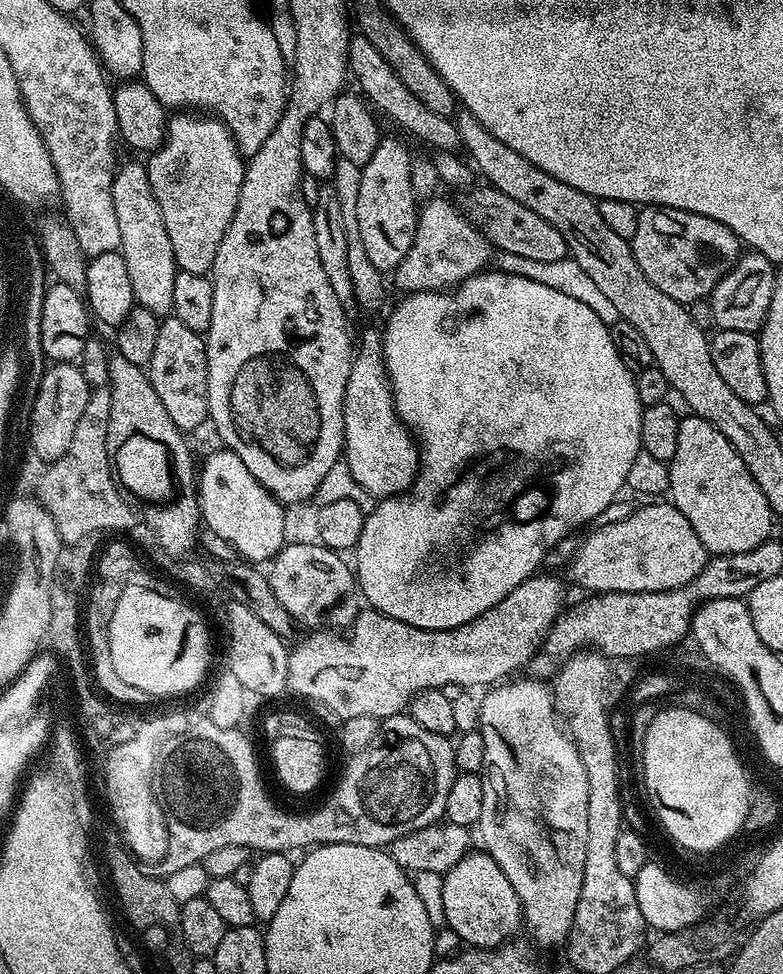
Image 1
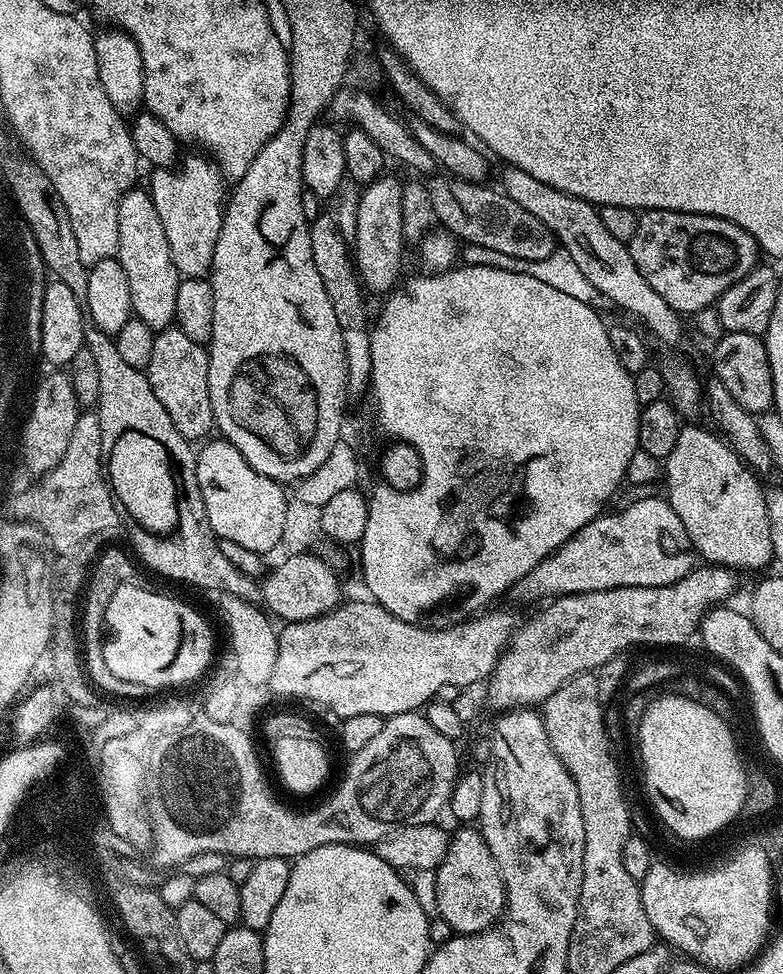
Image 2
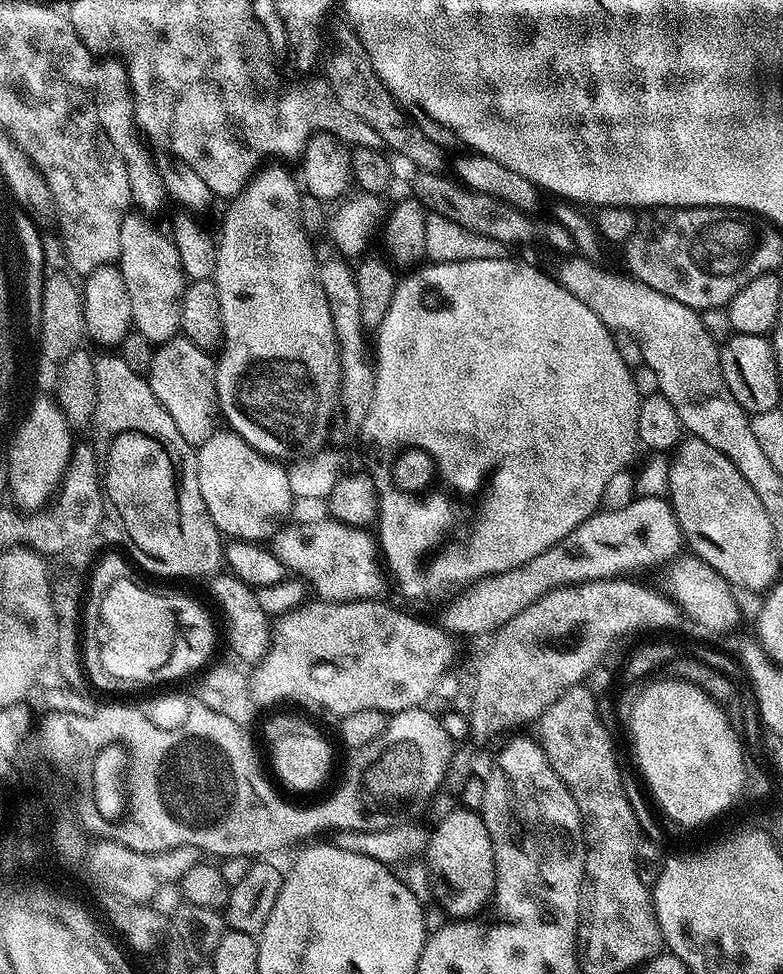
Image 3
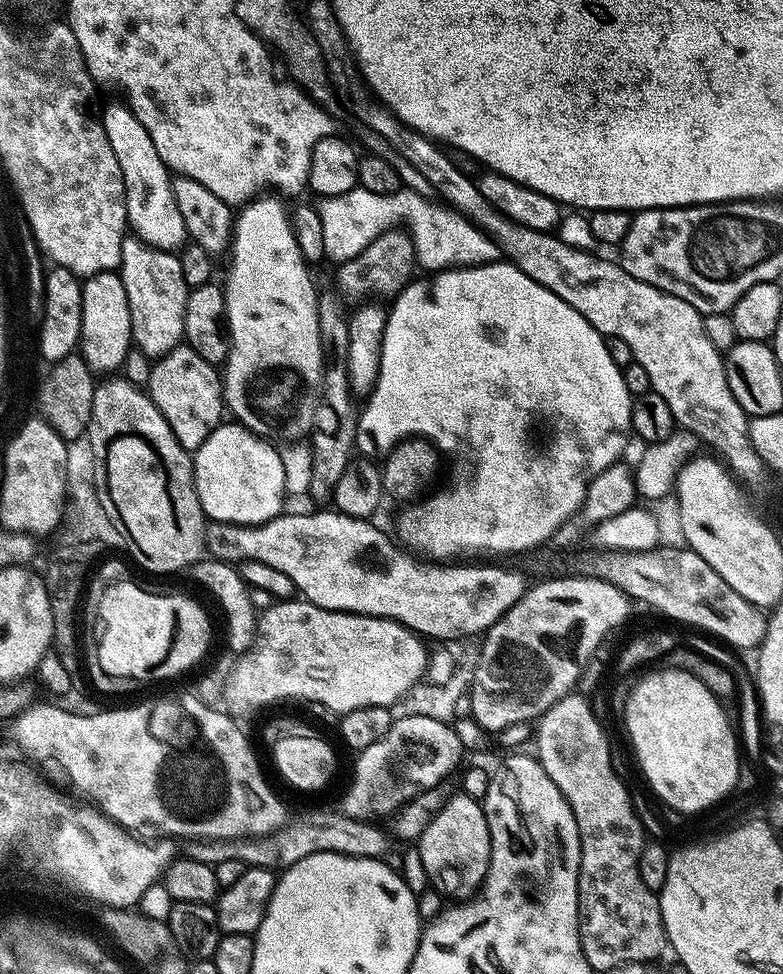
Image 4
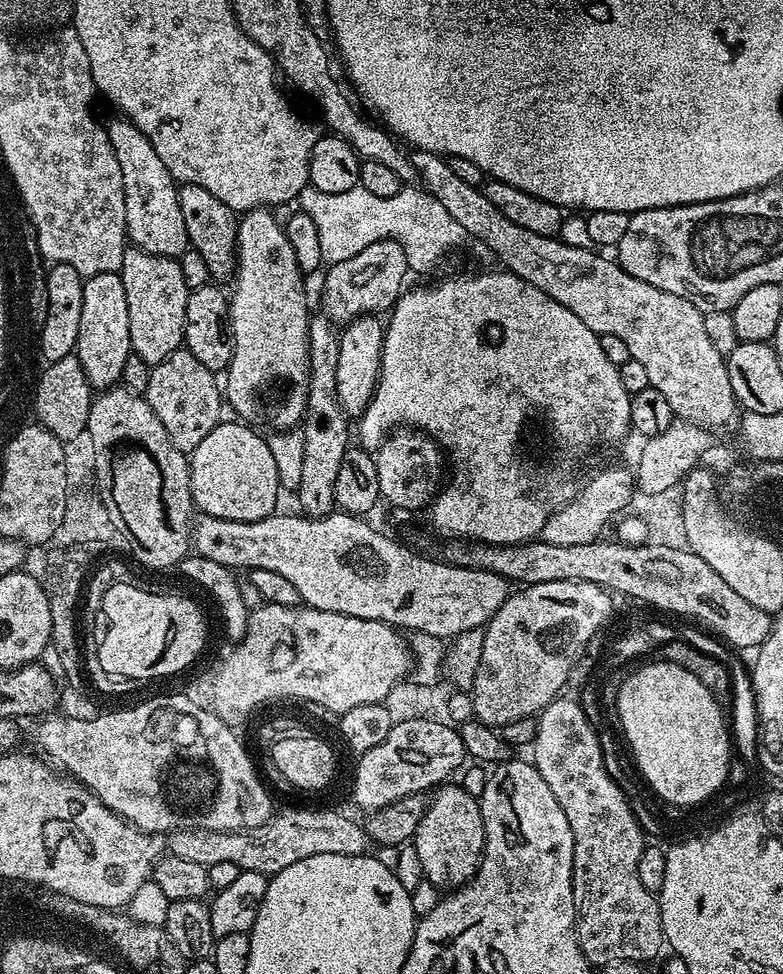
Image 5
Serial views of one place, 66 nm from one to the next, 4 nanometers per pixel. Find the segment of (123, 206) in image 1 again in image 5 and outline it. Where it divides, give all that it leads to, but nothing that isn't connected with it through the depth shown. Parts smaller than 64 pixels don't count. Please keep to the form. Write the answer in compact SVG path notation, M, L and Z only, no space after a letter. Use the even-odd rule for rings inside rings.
M132 246L124 253L119 274L126 290L133 353L149 366L158 365L179 350L184 342L186 302L190 290L186 282L182 282L179 259L155 256Z

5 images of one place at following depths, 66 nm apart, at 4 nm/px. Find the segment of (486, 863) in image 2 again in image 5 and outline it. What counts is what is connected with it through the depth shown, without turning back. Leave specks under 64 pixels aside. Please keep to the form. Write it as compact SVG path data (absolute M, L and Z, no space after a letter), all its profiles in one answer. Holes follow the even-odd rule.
M445 783L435 789L436 797L427 801L422 822L418 822L414 837L424 879L441 890L455 890L471 880L484 858L484 823L479 799L459 783L452 783Z

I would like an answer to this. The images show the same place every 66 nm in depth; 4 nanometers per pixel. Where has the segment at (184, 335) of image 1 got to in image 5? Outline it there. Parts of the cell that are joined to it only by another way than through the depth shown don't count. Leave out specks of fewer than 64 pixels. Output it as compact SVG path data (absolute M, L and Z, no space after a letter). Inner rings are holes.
M183 346L151 369L146 399L154 414L158 414L158 422L162 422L170 442L185 454L191 454L198 442L202 442L202 438L222 422L222 388L216 385L216 380L217 373L202 366L202 362L198 362L198 358Z

